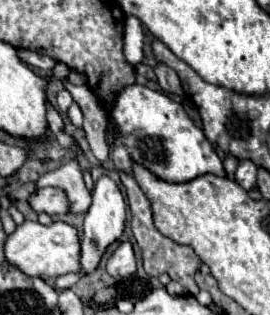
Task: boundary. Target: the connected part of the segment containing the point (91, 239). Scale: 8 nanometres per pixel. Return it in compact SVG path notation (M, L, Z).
M102 175L96 185L94 185L94 191L92 191L92 207L88 209L86 213L86 219L84 219L84 235L82 235L82 273L74 273L74 275L62 275L56 279L54 287L56 289L66 289L66 287L72 287L82 275L88 275L96 269L102 253L106 251L106 247L110 243L114 243L116 239L120 239L122 231L124 231L124 223L126 223L126 203L124 203L124 197L116 185L114 179L110 179L108 175Z

